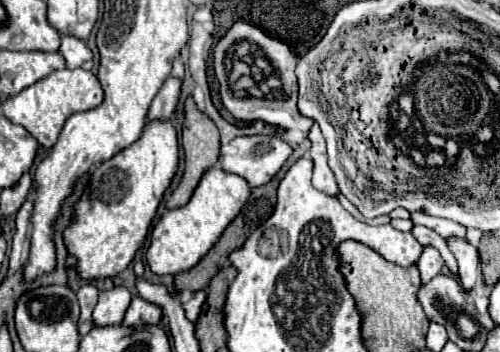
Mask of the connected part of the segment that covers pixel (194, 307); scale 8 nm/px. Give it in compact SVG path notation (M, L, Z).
M201 289L201 291L193 293L193 297L191 297L189 301L185 301L185 303L183 303L185 315L187 315L187 319L189 319L191 323L193 323L193 321L197 321L197 315L199 315L199 311L201 311L201 305L203 305L205 297L207 297L207 293Z

